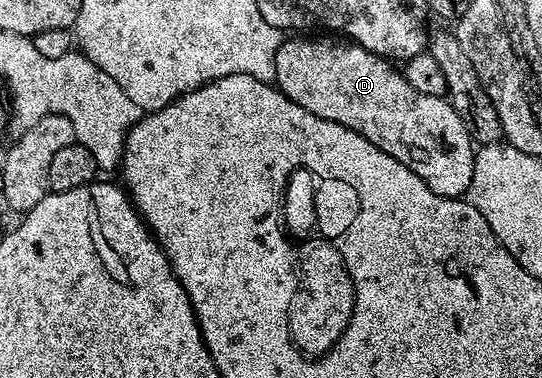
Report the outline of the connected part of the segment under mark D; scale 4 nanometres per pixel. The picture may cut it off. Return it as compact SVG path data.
M281 39L274 58L275 87L302 110L354 130L390 158L398 158L434 194L463 197L478 176L474 170L476 148L454 106L444 96L418 94L393 61L347 39L332 39L336 40Z

